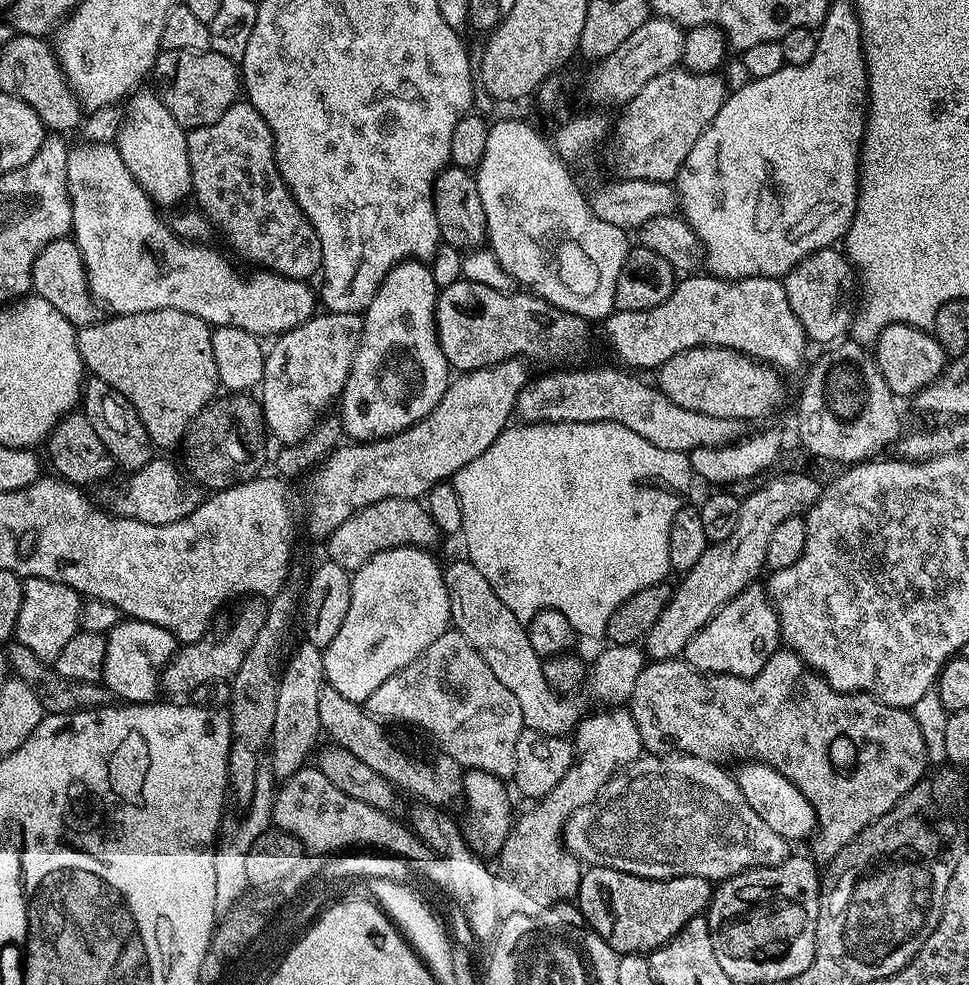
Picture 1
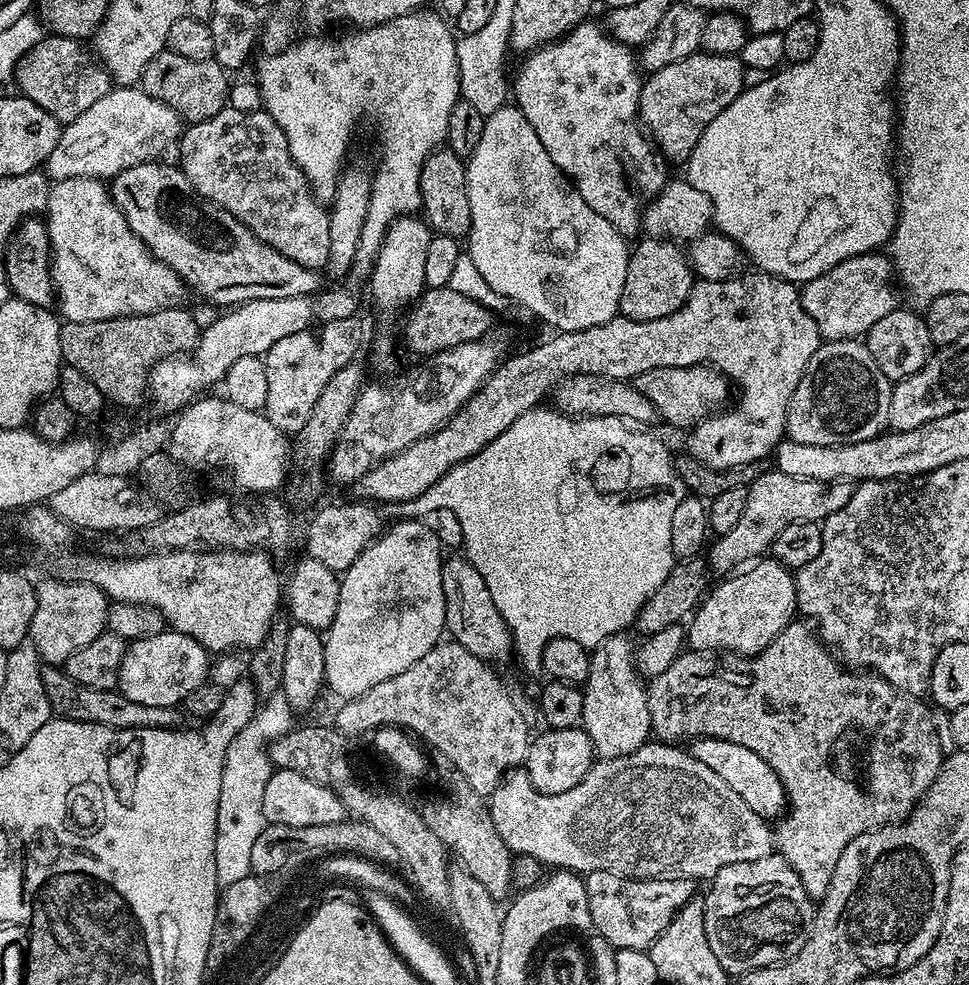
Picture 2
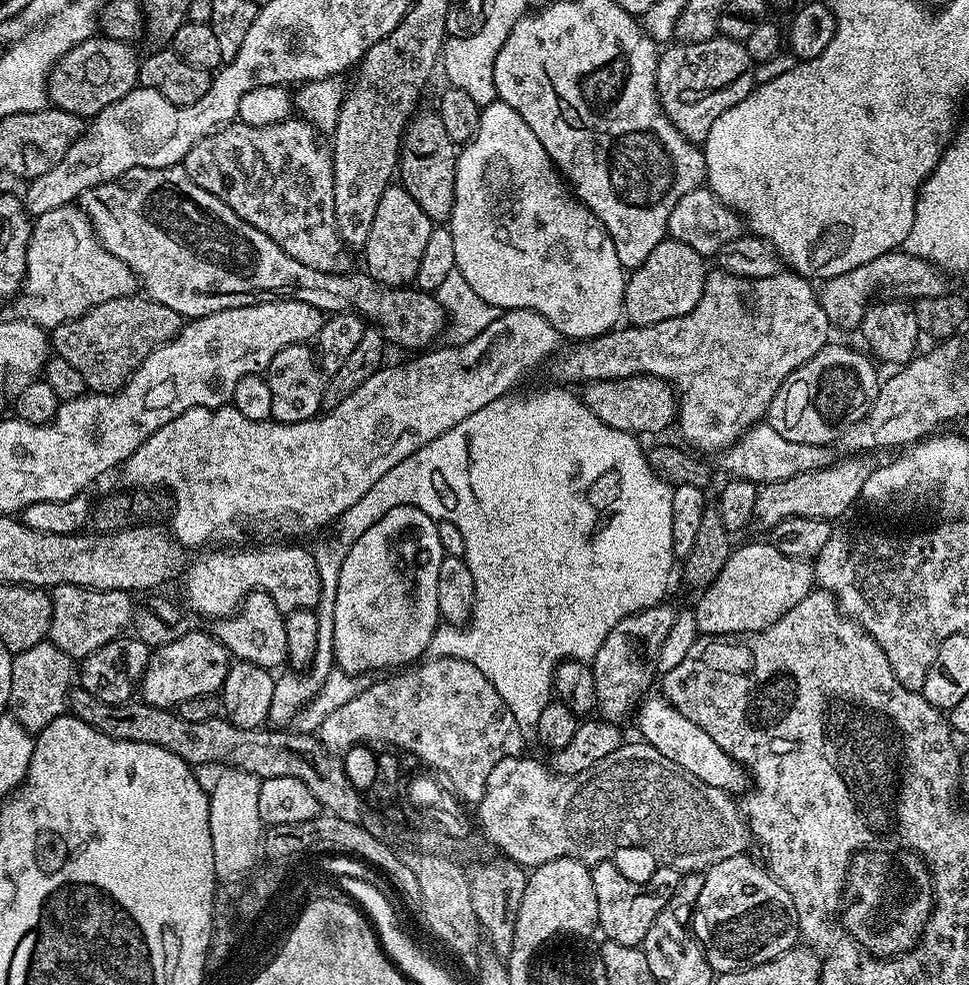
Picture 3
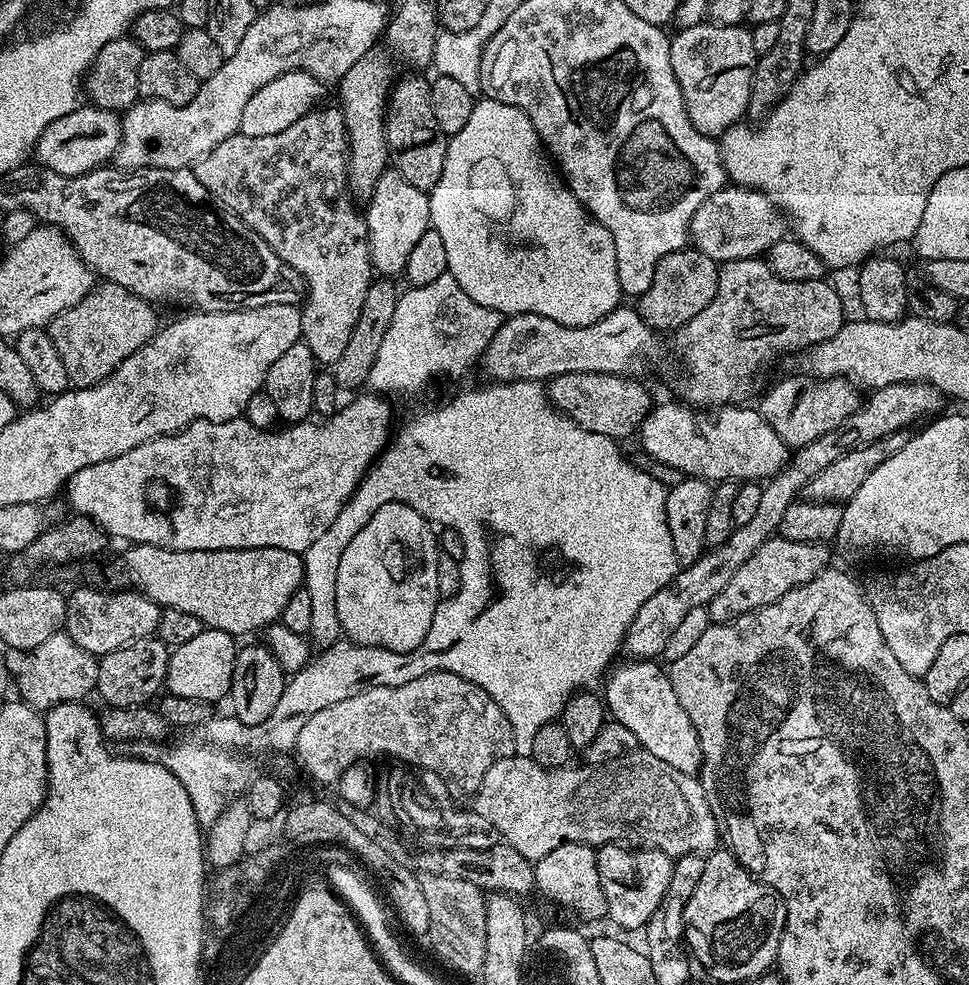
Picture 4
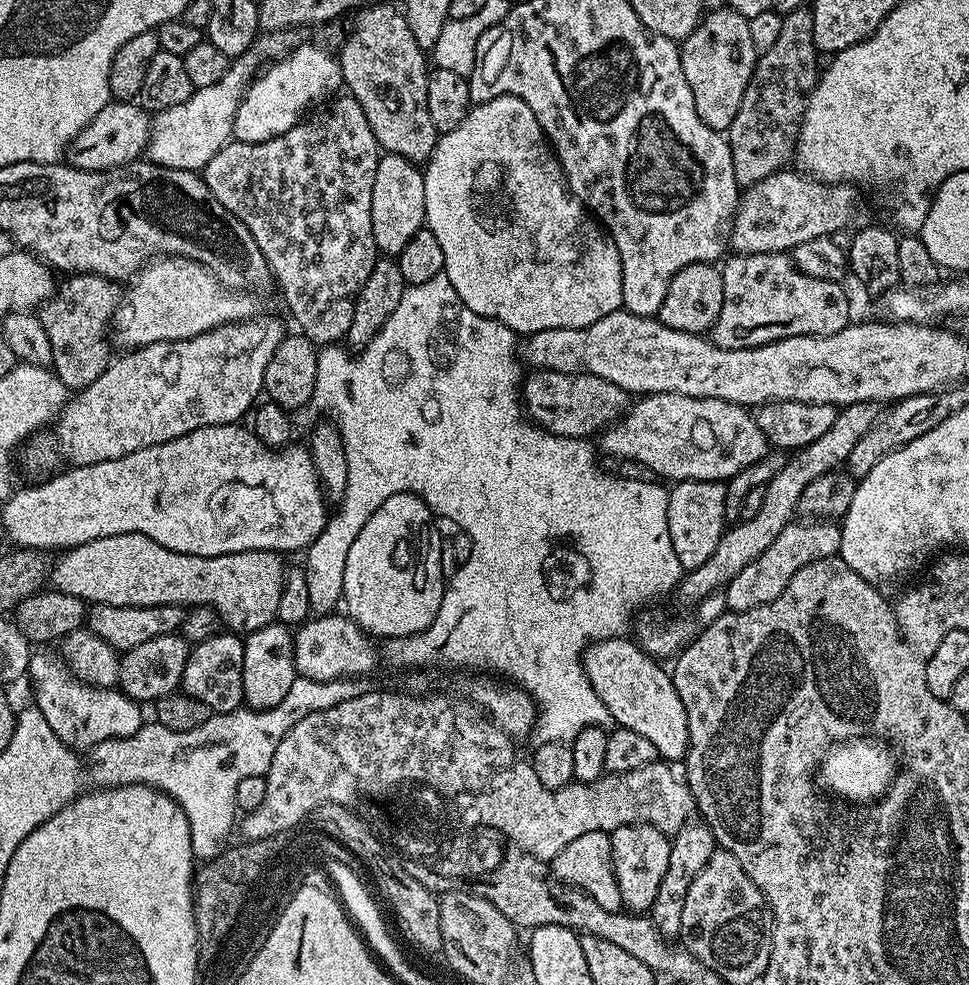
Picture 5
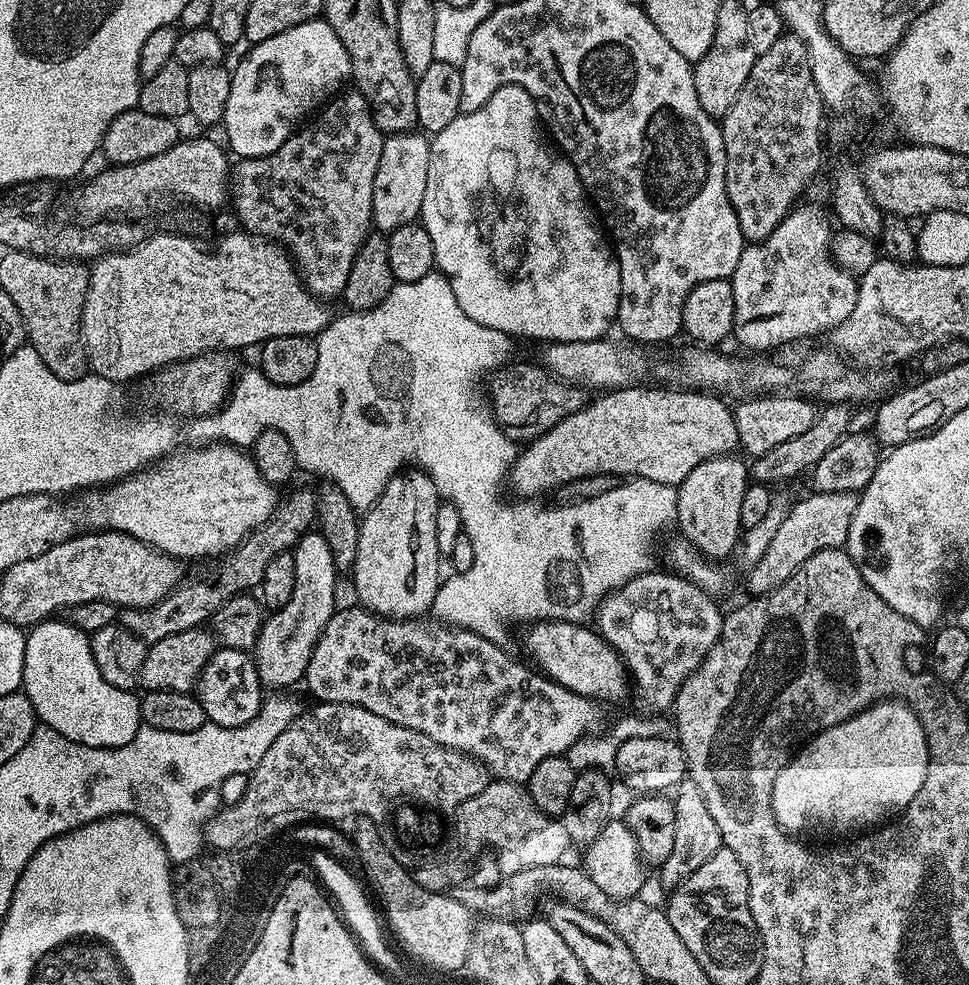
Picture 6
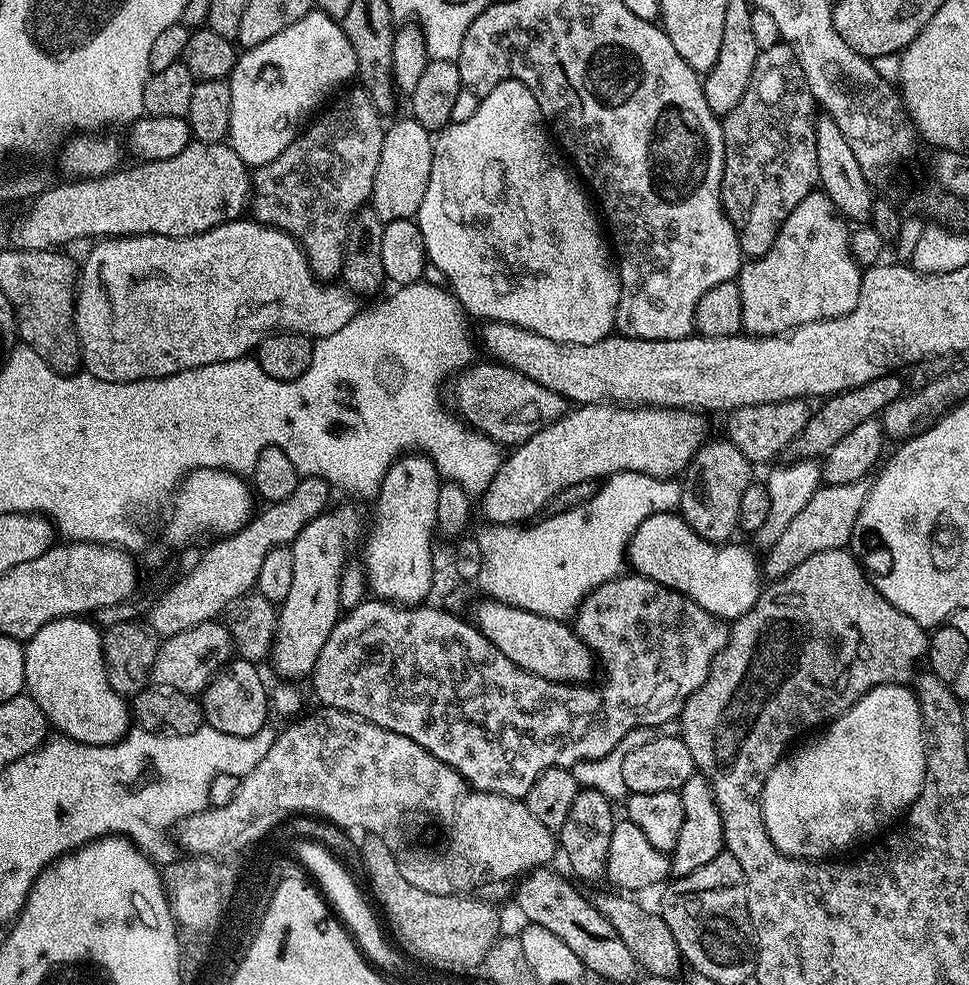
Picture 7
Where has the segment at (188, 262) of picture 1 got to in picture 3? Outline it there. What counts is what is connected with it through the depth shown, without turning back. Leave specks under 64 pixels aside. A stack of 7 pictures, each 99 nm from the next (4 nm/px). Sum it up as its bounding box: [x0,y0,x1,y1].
[11,203,138,330]

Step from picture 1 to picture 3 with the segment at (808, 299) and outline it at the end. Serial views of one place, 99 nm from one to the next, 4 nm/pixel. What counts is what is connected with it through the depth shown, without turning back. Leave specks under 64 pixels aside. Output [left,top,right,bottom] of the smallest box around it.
[818,250,953,330]

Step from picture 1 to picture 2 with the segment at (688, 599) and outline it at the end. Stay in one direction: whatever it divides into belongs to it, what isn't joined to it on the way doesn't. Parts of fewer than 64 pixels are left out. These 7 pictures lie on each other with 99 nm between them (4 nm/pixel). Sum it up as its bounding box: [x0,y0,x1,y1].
[706,470,853,574]

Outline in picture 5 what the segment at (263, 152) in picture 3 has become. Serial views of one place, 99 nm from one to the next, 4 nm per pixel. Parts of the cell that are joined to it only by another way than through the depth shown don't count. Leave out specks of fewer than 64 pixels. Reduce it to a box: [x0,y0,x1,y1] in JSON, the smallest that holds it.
[202,94,382,346]

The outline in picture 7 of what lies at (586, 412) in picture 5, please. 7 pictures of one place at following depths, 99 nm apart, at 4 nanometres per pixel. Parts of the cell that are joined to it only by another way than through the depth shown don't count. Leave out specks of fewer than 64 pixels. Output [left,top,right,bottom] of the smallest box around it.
[456,362,565,446]

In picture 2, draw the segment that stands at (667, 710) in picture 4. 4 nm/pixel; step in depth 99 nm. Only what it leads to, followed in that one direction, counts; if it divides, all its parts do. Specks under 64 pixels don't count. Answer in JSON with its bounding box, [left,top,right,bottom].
[691,736,788,822]

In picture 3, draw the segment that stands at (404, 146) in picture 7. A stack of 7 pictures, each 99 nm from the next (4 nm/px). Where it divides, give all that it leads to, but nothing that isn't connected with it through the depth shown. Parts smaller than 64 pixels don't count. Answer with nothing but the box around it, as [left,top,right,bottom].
[362,186,433,288]

